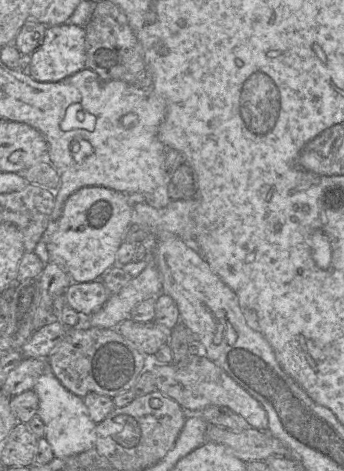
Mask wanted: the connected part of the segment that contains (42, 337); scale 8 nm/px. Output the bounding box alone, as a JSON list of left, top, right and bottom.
[21,320,69,359]

